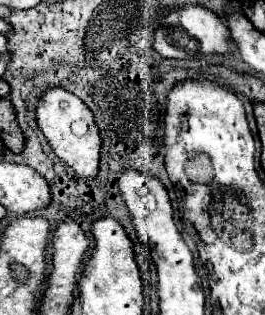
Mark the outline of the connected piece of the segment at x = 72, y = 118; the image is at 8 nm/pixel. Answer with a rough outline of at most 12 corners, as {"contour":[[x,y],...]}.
{"contour":[[49,89],[37,125],[79,177],[99,173],[101,135],[91,109]]}

